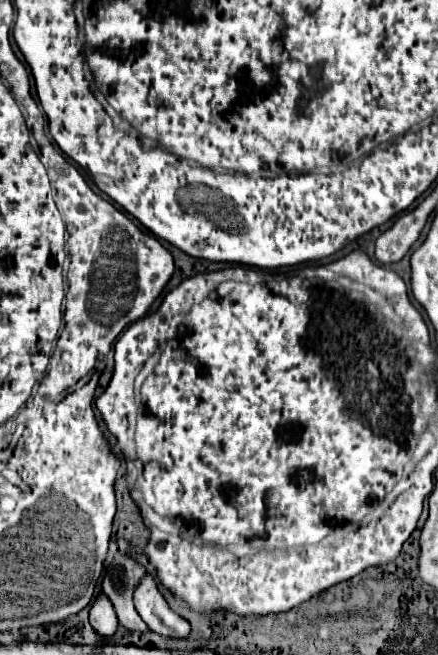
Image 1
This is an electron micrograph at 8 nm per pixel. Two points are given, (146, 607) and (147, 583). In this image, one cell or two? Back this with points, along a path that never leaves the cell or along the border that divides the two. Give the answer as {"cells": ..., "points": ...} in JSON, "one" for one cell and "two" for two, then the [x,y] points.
{"cells":"one","points":[[143,601]]}

